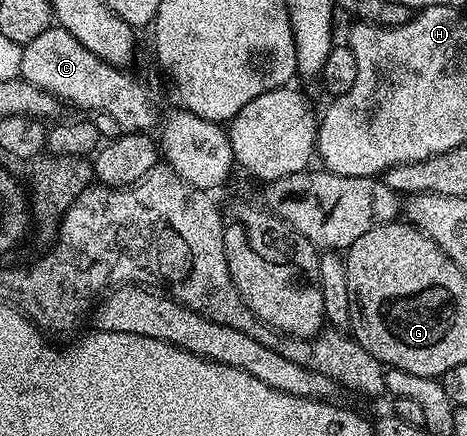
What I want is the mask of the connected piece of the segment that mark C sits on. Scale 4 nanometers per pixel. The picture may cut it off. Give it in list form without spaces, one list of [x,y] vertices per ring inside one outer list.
[[[57,26],[44,30],[40,38],[32,38],[22,50],[21,79],[48,90],[59,101],[66,103],[67,100],[78,108],[91,108],[94,114],[112,114],[127,132],[146,132],[154,123],[154,127],[159,123],[160,115],[154,109],[149,90],[132,73],[96,58],[96,54],[76,42],[68,30]]]

